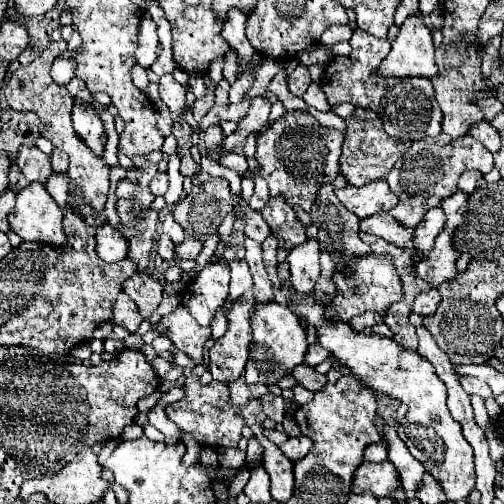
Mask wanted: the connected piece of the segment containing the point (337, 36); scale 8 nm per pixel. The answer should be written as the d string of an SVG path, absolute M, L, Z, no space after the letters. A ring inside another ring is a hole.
M334 25L334 27L328 27L322 35L322 43L326 47L332 47L340 41L348 41L352 37L352 29L348 25Z

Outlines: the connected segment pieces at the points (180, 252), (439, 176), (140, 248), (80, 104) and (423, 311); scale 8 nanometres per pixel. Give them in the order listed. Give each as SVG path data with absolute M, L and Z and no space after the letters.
M186 239L186 241L176 245L174 257L176 259L196 259L200 249L202 249L202 243L198 239Z
M440 133L438 137L424 137L420 141L414 141L406 155L394 165L394 169L386 177L392 193L398 197L398 205L390 209L390 215L402 225L416 227L422 217L426 217L428 209L438 207L442 199L450 197L458 189L458 179L462 171L480 169L482 173L488 173L492 167L492 153L470 135L452 139L450 135Z
M124 179L118 189L118 215L122 223L122 235L128 241L128 257L138 265L138 269L150 267L152 239L156 237L158 211L152 209L154 195L148 189Z
M74 97L74 109L72 109L72 121L74 121L74 131L86 141L86 145L102 157L104 143L106 143L106 131L102 119L96 115L94 109L88 109L86 103L78 97Z
M436 289L432 291L422 291L416 299L414 299L414 305L412 305L412 311L418 313L418 315L430 315L438 309L438 303L440 303L440 293Z

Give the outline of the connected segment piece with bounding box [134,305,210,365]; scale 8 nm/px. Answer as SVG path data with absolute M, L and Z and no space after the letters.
M178 305L170 315L162 317L158 325L152 325L150 321L142 321L138 331L134 335L146 335L150 329L164 329L166 337L182 351L186 353L196 365L203 364L204 343L210 339L210 327L202 327L194 321L194 317L188 313L186 307Z

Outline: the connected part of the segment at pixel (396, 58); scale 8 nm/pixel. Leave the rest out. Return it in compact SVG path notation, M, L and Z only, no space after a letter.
M410 15L392 43L390 53L378 67L378 77L434 77L438 67L434 63L432 35L424 21Z

